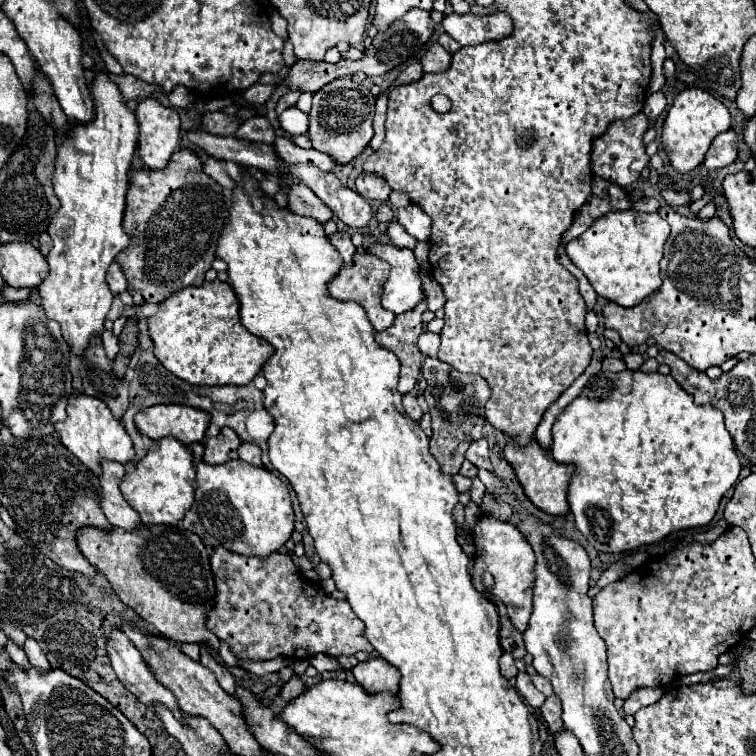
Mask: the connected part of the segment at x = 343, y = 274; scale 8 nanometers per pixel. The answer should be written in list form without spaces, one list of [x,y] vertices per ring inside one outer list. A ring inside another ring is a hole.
[[[356,253],[354,255],[354,265],[352,267],[342,267],[342,271],[330,279],[328,283],[328,291],[334,299],[340,299],[340,301],[354,301],[358,305],[364,307],[374,331],[384,331],[388,329],[396,315],[392,315],[392,311],[384,309],[380,305],[380,297],[382,297],[382,287],[384,287],[384,281],[388,279],[388,263],[384,263],[380,257],[372,255],[372,253]]]

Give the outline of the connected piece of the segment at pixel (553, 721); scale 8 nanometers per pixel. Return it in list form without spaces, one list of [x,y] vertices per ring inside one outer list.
[[[550,695],[544,701],[544,705],[540,707],[540,711],[542,711],[542,717],[548,723],[548,727],[550,727],[552,733],[556,733],[556,731],[562,729],[562,723],[560,723],[560,699],[556,699],[556,695]]]

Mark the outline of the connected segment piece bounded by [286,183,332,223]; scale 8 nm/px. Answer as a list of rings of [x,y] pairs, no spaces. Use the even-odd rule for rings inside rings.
[[[302,183],[286,187],[286,197],[288,197],[288,209],[292,213],[312,217],[318,223],[326,223],[332,217],[332,211],[328,211],[328,207],[320,203],[320,199],[316,199],[316,195]]]

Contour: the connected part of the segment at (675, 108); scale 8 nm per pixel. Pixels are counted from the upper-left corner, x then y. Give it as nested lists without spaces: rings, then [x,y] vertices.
[[[690,87],[684,89],[672,103],[664,127],[662,127],[662,145],[664,151],[670,159],[670,165],[678,171],[678,173],[688,173],[692,171],[696,165],[700,165],[704,161],[704,155],[712,143],[712,139],[730,129],[730,113],[724,107],[722,101],[718,101],[714,95],[710,95],[708,91],[702,91],[698,87]]]

